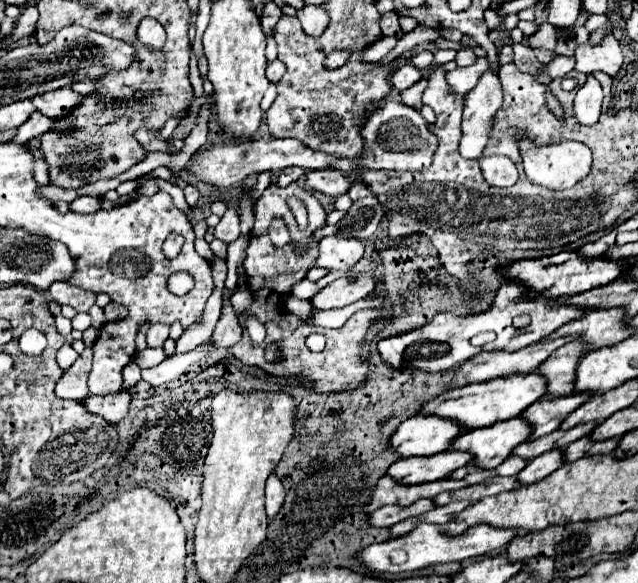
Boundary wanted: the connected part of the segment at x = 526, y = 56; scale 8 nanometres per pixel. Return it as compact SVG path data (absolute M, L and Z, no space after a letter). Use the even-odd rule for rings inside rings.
M510 42L509 45L514 50L514 64L521 69L521 71L527 71L531 73L539 82L548 86L552 81L552 78L541 74L541 63L537 61L533 49L521 45L521 43Z

